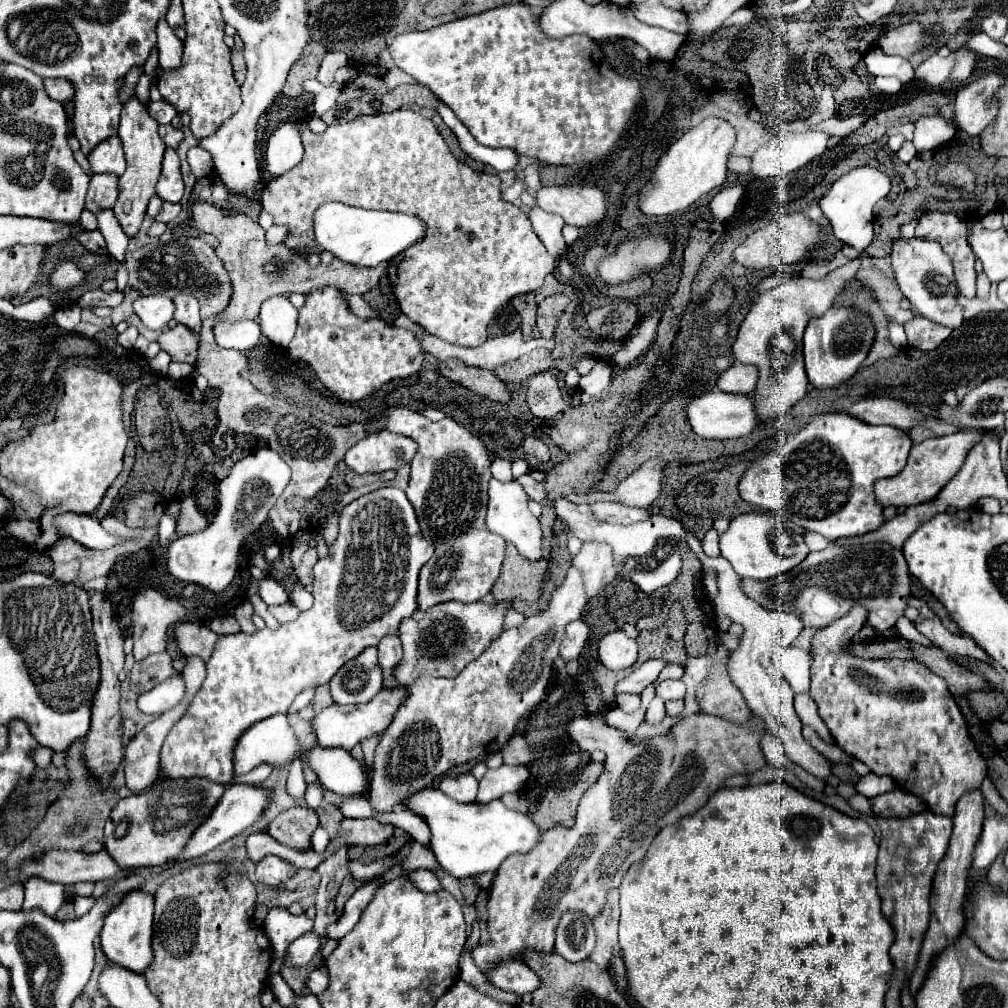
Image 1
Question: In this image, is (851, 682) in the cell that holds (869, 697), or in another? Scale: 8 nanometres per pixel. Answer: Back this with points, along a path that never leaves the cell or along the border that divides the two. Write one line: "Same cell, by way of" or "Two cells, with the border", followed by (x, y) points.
Same cell, by way of (859, 693)

